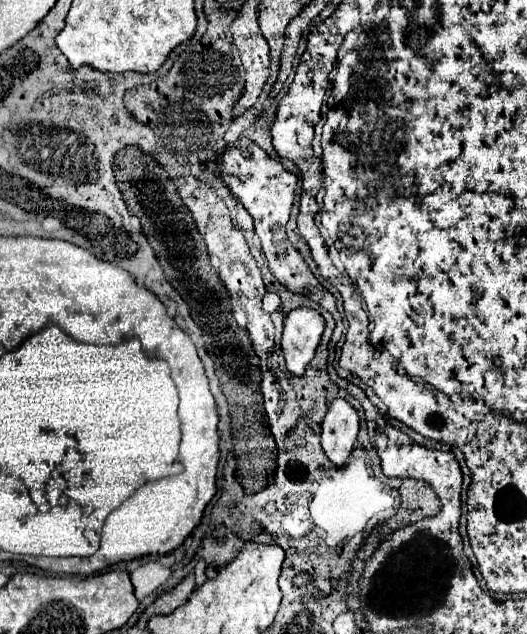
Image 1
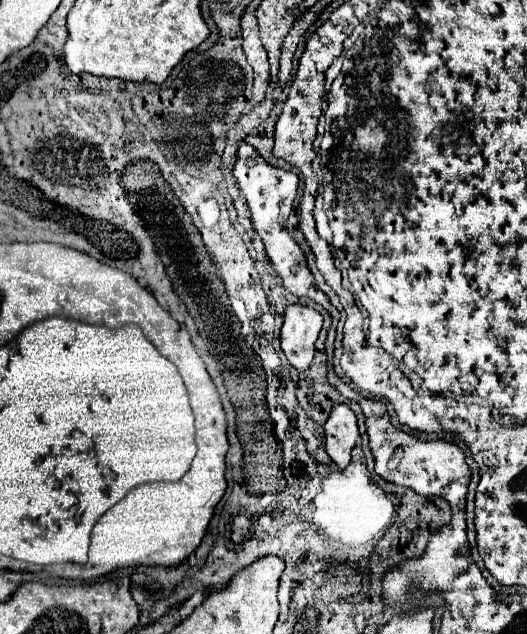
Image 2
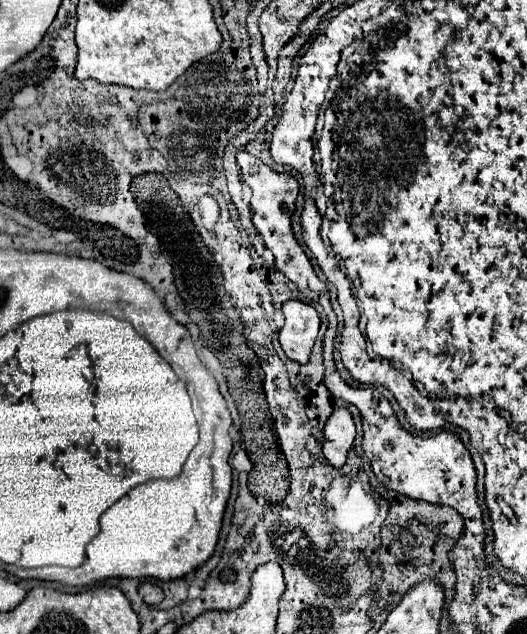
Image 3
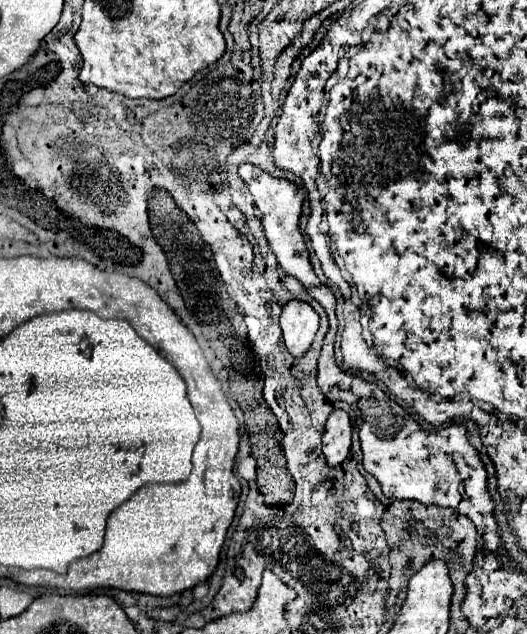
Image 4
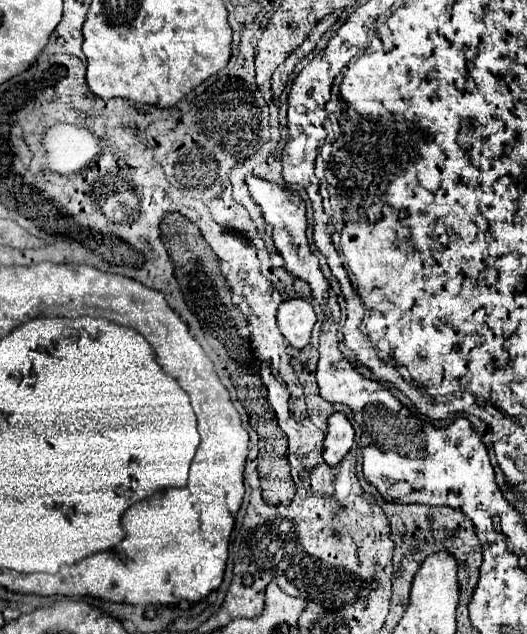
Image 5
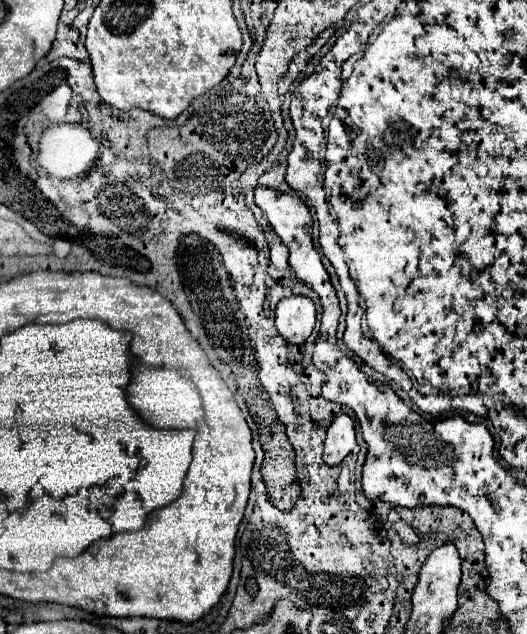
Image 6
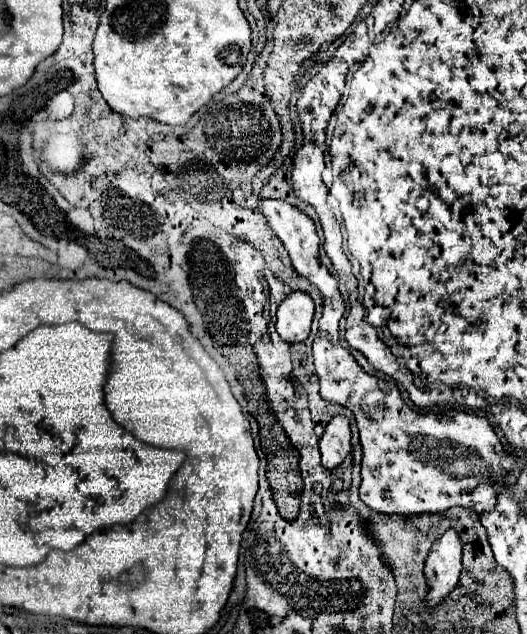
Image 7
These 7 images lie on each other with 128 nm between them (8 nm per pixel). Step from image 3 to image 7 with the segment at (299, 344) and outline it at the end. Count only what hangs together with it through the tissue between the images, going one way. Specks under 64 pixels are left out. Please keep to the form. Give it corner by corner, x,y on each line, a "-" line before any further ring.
290,292
278,306
276,320
278,336
288,344
304,342
310,334
312,316
314,316
312,298
306,292

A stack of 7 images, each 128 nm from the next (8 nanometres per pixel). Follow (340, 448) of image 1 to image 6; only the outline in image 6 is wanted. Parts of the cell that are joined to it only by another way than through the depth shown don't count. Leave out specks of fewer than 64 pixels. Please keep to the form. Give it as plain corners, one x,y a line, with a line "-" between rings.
338,414
330,428
328,436
324,440
324,462
328,466
338,466
356,446
356,432
354,422
346,414

